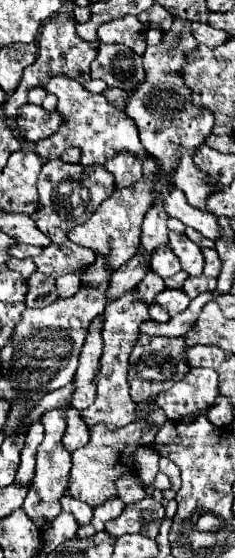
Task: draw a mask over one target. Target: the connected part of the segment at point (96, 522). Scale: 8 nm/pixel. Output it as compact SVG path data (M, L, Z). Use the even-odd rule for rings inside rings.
M110 499L110 503L104 503L102 507L94 507L92 521L86 527L78 527L76 537L78 539L86 539L86 537L92 537L92 535L104 531L106 521L116 519L122 513L122 509L124 509L124 503L120 499Z

